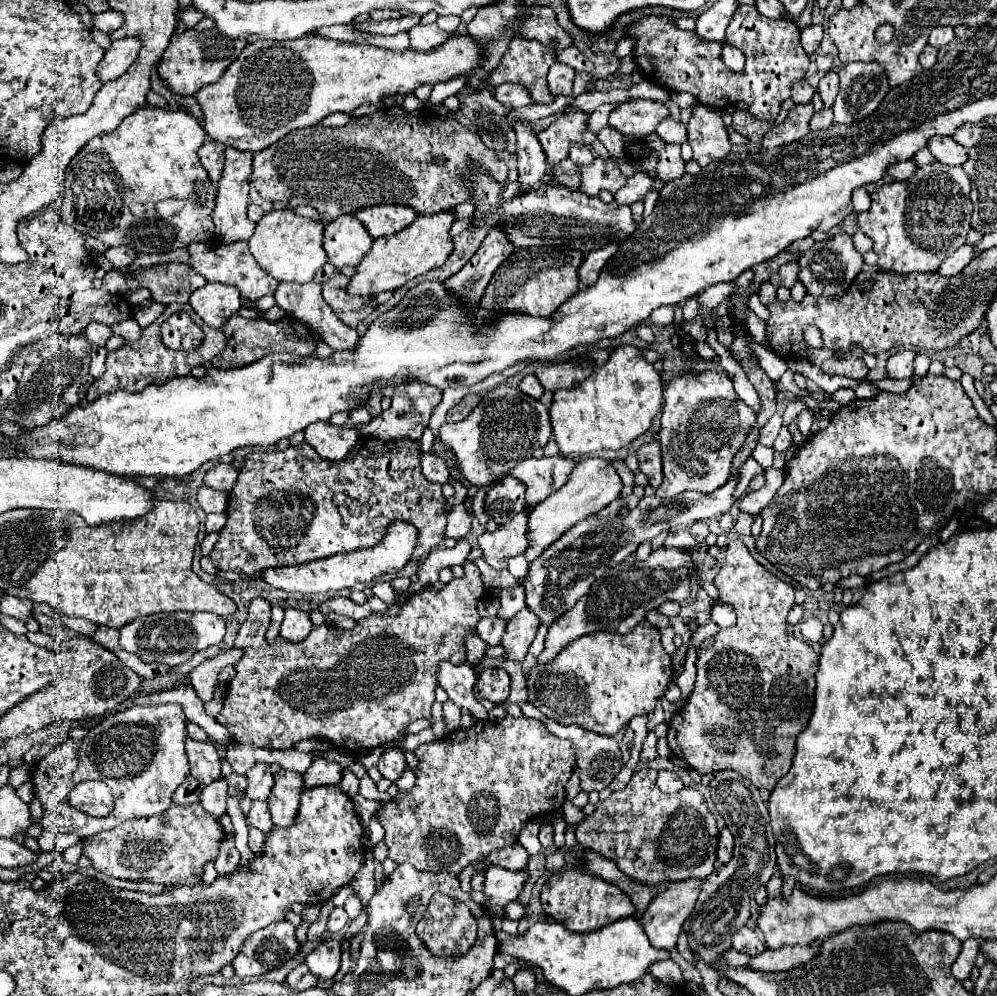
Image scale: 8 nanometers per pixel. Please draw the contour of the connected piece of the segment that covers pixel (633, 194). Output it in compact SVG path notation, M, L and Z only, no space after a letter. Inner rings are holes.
M635 172L627 180L627 184L613 194L615 196L615 202L617 204L627 204L627 206L631 206L633 202L639 202L639 200L643 200L643 196L647 192L653 190L655 182L659 182L659 178L653 178L647 172Z

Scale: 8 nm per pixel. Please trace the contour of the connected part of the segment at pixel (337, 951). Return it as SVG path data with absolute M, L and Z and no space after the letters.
M327 938L321 942L307 958L305 964L309 970L321 978L321 980L333 980L333 976L339 970L339 958L341 958L341 942L337 938Z

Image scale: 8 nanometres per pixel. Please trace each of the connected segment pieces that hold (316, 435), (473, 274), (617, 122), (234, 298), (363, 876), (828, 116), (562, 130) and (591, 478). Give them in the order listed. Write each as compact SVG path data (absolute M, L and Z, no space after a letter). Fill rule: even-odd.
M317 422L307 426L305 430L305 442L315 448L315 452L323 460L343 460L347 452L353 448L357 442L359 434L351 426L333 426L329 422Z
M489 230L475 256L447 280L447 286L461 296L463 304L477 304L497 266L511 256L515 248L501 230Z
M631 98L619 104L609 114L609 126L619 130L621 134L633 134L637 138L643 138L649 132L655 132L657 124L667 116L669 116L669 110L665 104Z
M207 282L203 288L197 288L189 304L211 328L221 328L223 322L241 308L239 290L221 282Z
M367 852L367 862L363 864L363 870L355 876L355 880L351 882L353 884L353 888L359 892L359 898L361 898L361 902L363 902L363 908L367 906L367 902L371 900L371 896L375 894L375 886L377 886L377 882L375 882L375 876L373 876L373 854L371 852Z
M823 108L815 112L810 120L811 131L828 128L833 119L833 111L831 108Z
M567 108L547 130L537 134L551 168L569 156L569 142L587 142L587 120L589 114L577 108Z
M593 456L593 458L583 458L581 462L577 462L577 466L571 472L565 486L559 488L555 494L551 494L551 498L545 498L543 502L539 502L539 506L535 506L535 510L531 512L529 548L525 552L527 562L533 562L547 546L551 546L551 542L555 542L555 538L559 538L563 532L567 532L579 520L583 520L589 514L599 512L609 502L613 502L619 496L621 488L623 488L621 478L617 476L617 470L613 468L611 460Z

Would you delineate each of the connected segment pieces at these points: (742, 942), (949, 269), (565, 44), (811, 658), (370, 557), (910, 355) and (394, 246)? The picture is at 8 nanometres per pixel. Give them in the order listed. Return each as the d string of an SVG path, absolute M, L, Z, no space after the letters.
M741 928L735 932L735 938L733 938L733 948L739 950L739 952L745 952L749 956L757 956L765 950L765 944L757 938L757 934L749 928Z
M975 244L961 246L955 254L951 254L947 258L947 262L943 262L943 266L939 266L939 274L943 274L943 276L959 274L973 260L973 252L975 252Z
M533 6L529 8L529 20L521 26L521 36L539 40L543 46L551 46L555 50L563 50L573 46L573 38L557 24L557 16L549 6Z
M731 540L725 548L725 564L721 566L719 574L715 576L715 586L721 592L721 600L731 604L737 612L737 624L729 630L719 630L711 640L703 642L701 648L697 650L697 680L695 680L695 690L689 696L689 700L685 702L685 708L681 708L673 720L669 722L669 734L667 734L667 742L669 748L675 756L683 758L689 766L693 766L699 774L709 774L709 772L719 772L719 770L737 770L739 774L743 774L745 778L749 778L757 788L767 788L773 790L775 782L787 774L787 770L791 768L791 758L793 758L793 750L795 750L795 736L807 726L809 716L813 712L813 692L815 692L815 674L817 674L817 662L819 656L815 654L815 650L811 648L811 644L795 638L793 634L787 634L787 615L791 607L795 604L795 596L793 596L793 586L779 580L775 574L771 574L769 570L765 570L749 552L749 548L741 542L741 540Z
M395 520L389 524L385 536L373 548L363 548L363 550L355 550L347 554L335 554L319 562L305 562L303 566L283 566L275 570L265 570L263 580L267 580L267 584L271 584L273 588L279 588L285 592L301 592L301 594L337 592L343 588L351 588L359 582L369 582L375 576L385 574L385 572L397 574L411 560L417 540L419 540L419 532L415 526L411 526L405 520Z
M903 350L893 354L887 360L887 374L889 378L911 378L913 376L913 360L917 352L913 350Z
M449 210L431 214L431 216L417 216L415 222L399 230L399 234L389 234L375 240L371 250L355 266L355 274L349 278L349 284L347 284L347 294L373 296L379 292L391 292L403 286L407 280L443 264L453 248L453 242L449 236L451 224L453 224L453 212Z

